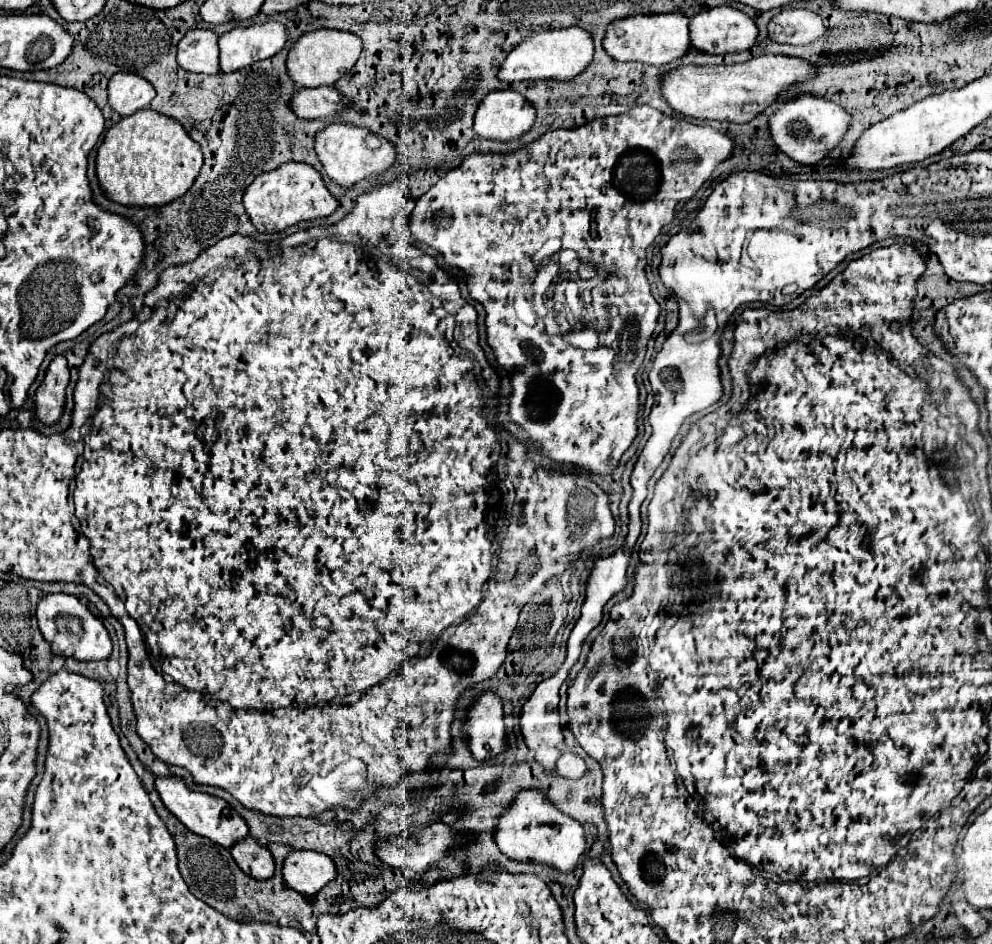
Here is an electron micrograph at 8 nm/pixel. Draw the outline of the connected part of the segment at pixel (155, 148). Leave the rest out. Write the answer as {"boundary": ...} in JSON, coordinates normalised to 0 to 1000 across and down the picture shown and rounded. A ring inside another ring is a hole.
{"boundary":[[[155,115],[123,124],[109,137],[97,166],[97,185],[113,213],[123,217],[157,219],[167,217],[188,204],[204,177],[202,154],[188,143],[188,137],[169,122]]]}

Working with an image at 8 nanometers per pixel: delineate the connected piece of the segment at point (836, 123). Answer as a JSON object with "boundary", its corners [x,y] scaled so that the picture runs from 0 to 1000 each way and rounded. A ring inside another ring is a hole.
{"boundary":[[[808,99],[802,107],[788,111],[776,124],[776,141],[780,145],[780,151],[788,162],[792,162],[796,168],[808,175],[827,173],[839,158],[847,154],[857,132],[859,132],[859,122],[853,120],[853,115],[849,115],[843,109],[831,107],[827,103],[819,103],[815,99]]]}

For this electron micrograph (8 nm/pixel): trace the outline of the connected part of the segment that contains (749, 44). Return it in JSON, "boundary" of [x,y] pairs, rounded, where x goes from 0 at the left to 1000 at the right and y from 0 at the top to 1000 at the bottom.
{"boundary":[[[720,7],[696,20],[696,46],[716,58],[738,58],[756,54],[764,46],[764,26],[758,18],[740,7]]]}

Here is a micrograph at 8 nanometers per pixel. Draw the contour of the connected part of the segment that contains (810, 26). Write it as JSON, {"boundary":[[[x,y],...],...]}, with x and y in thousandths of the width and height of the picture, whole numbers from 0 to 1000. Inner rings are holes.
{"boundary":[[[788,10],[774,24],[774,39],[782,46],[815,48],[833,35],[833,26],[825,14],[813,10]]]}

